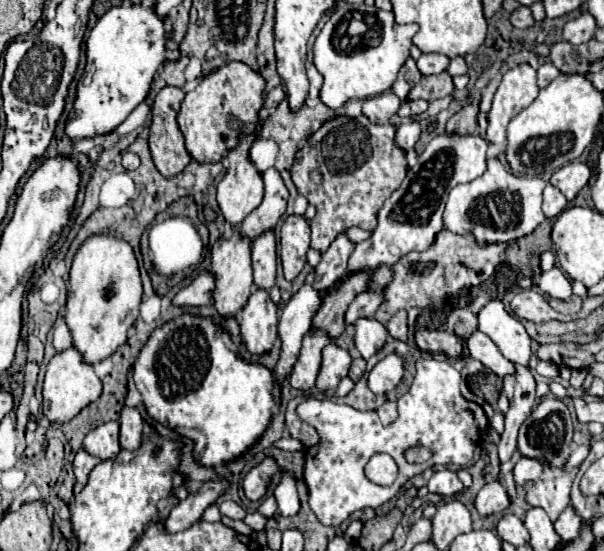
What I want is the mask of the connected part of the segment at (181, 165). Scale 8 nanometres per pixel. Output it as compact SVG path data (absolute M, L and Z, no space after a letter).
M166 86L160 90L152 106L150 152L158 172L168 180L176 178L192 160L184 148L184 138L176 124L182 98L184 92L180 88Z

